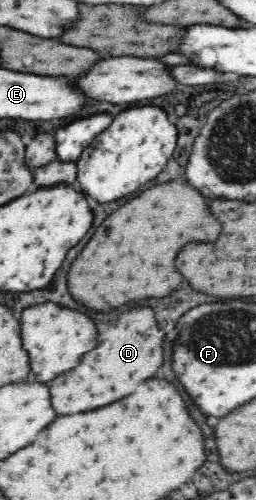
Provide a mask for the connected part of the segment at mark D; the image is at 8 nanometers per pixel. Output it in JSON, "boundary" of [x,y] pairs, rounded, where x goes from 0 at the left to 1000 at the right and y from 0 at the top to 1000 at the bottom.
{"boundary":[[[582,614],[512,618],[473,626],[410,666],[387,666],[387,690],[316,714],[316,726],[191,766],[199,806],[230,830],[332,826],[418,806],[441,806],[504,786],[527,786],[527,774],[598,754],[637,730],[637,678],[645,670],[613,654],[605,626]]]}

